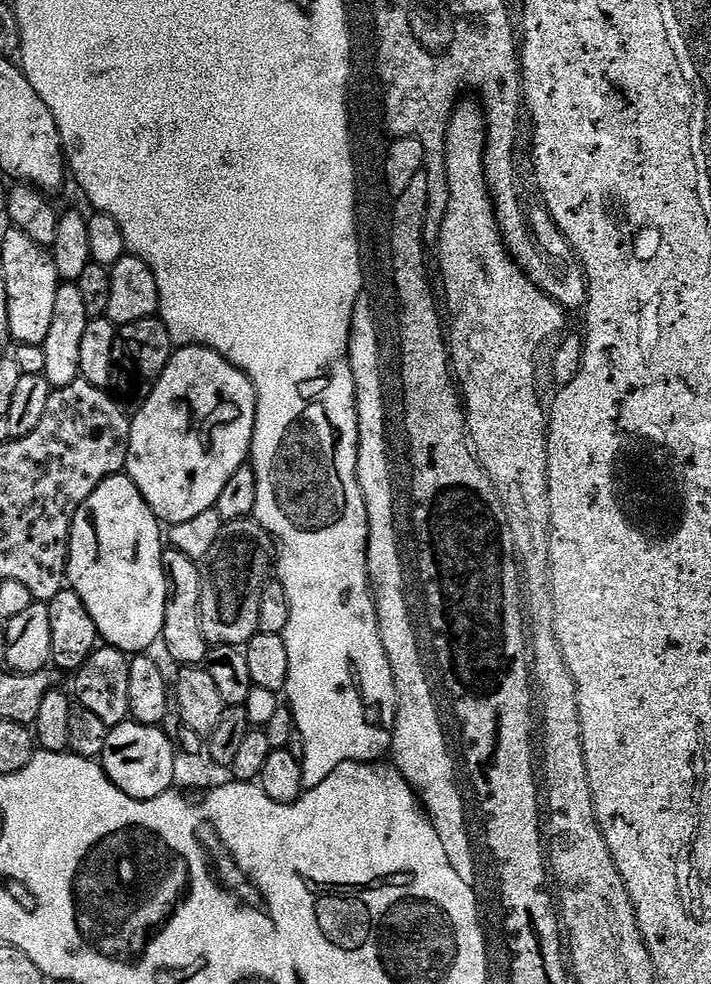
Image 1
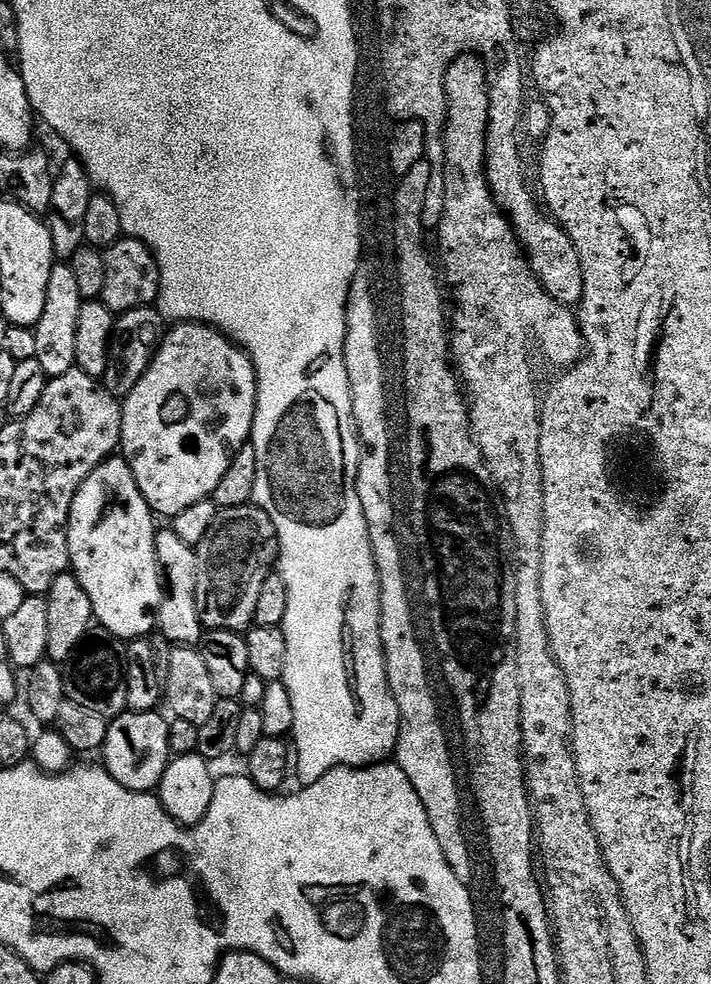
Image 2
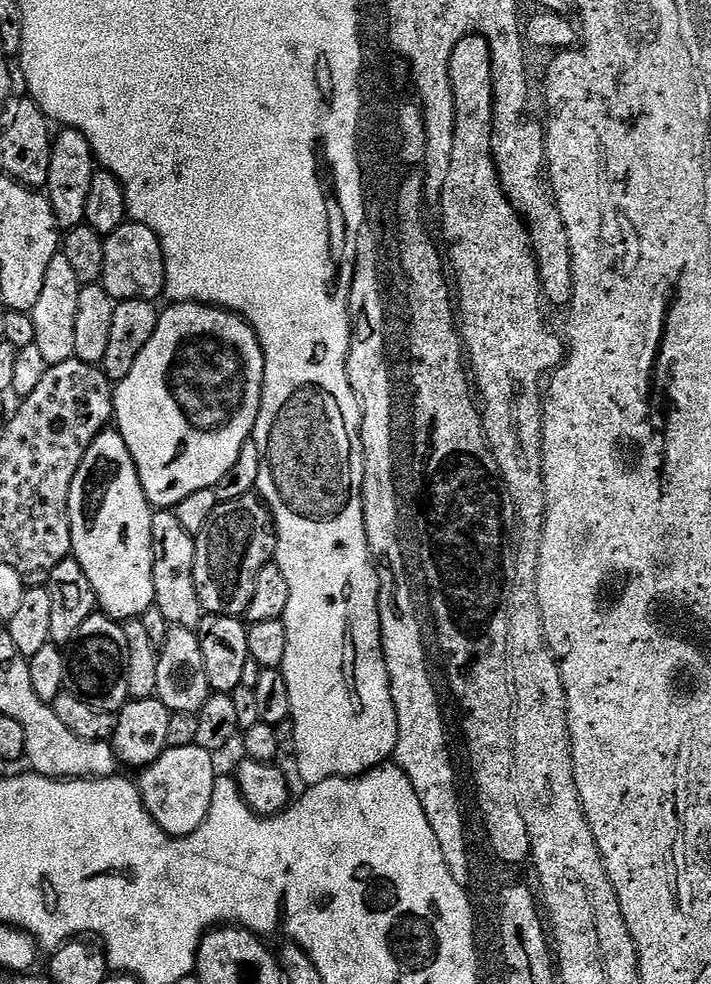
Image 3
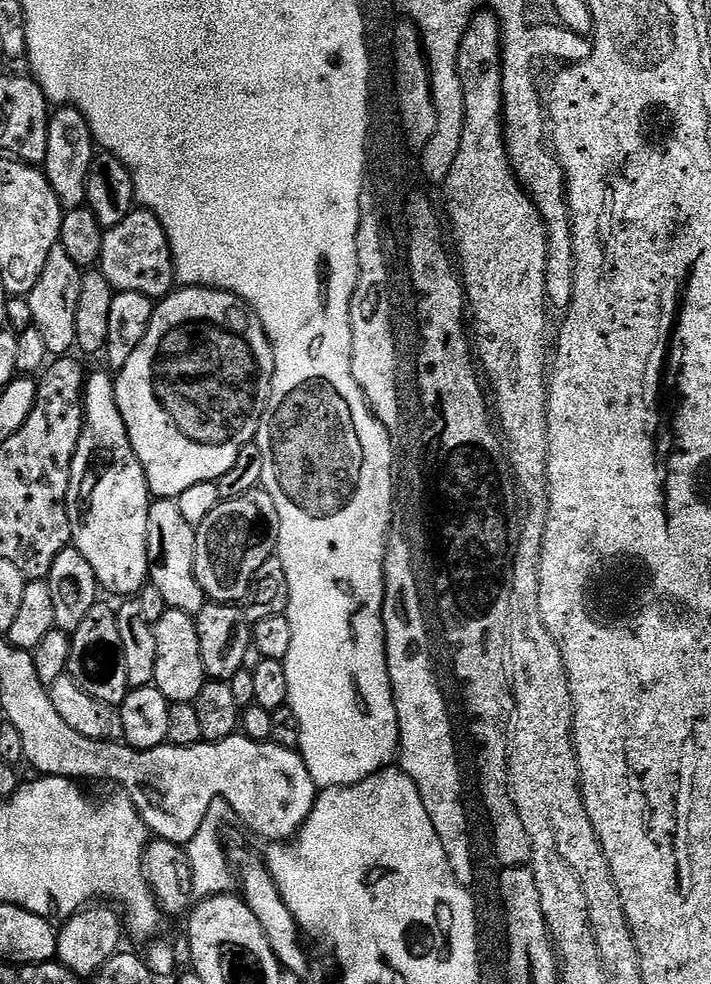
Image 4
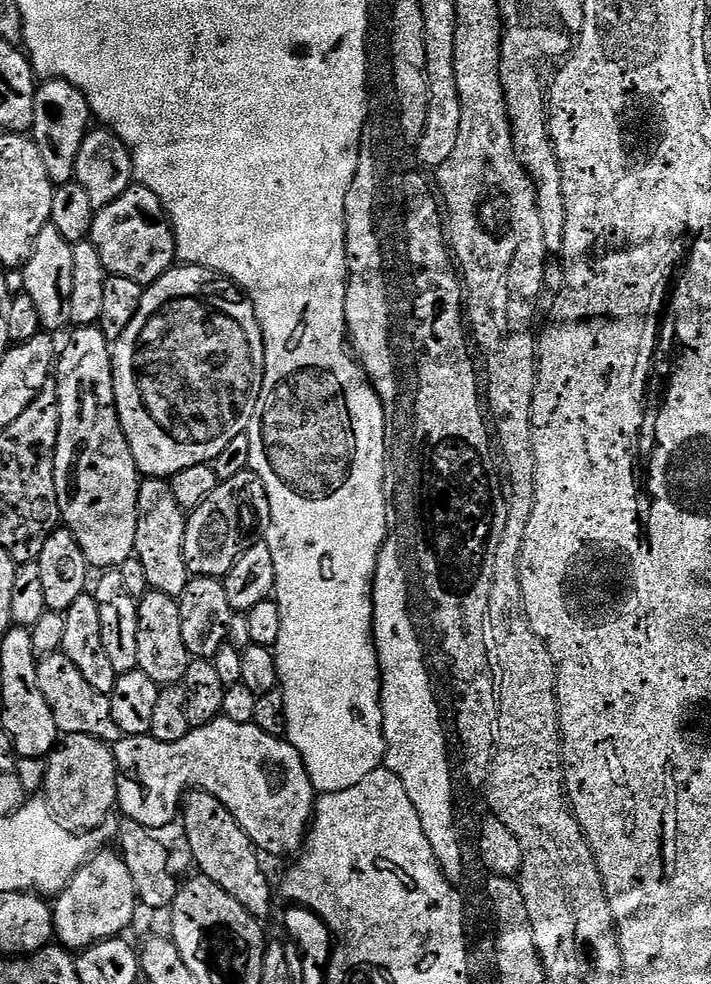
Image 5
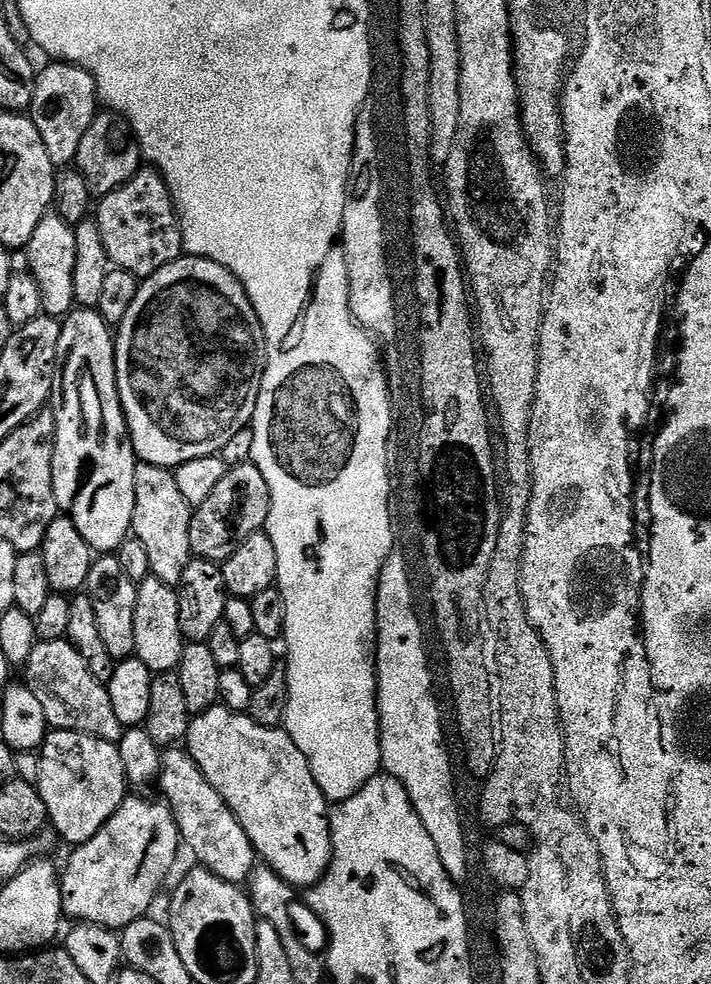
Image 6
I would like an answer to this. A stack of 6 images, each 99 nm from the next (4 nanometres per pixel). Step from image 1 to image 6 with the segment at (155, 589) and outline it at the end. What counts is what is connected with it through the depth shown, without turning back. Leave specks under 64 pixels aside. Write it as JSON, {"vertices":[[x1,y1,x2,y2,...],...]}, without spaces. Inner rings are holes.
{"vertices":[[77,307,63,317,56,359,58,387,50,397,51,407,56,414,56,441,52,463,54,498,57,509,72,508,70,519,74,526,78,526,78,534,86,538,96,554,115,553,129,539,136,501,134,474,138,457,132,448,128,423,118,394,115,360,116,341,113,329,100,317,95,307]]}

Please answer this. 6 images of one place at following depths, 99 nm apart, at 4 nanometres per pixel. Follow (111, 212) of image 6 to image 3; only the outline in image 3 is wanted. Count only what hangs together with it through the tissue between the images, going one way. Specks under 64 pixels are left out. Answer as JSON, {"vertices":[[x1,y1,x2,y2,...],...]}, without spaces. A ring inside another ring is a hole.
{"vertices":[[125,222,118,226,109,236,103,237,105,257,99,283,106,294,115,302,122,300,159,301,164,296,166,282,166,262,158,234,150,226],[159,298,159,299,158,299]]}

